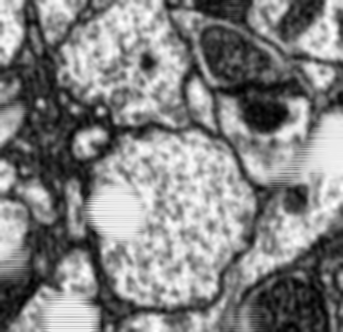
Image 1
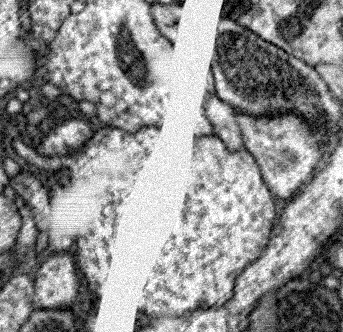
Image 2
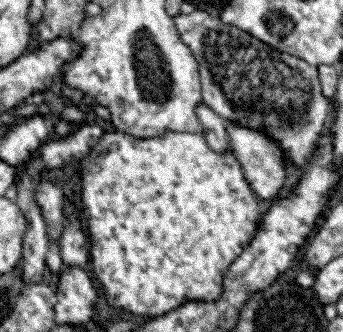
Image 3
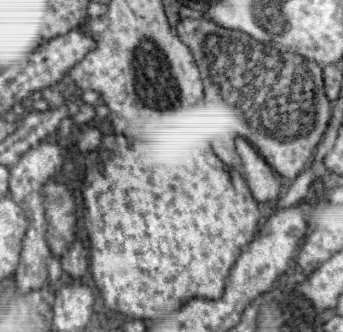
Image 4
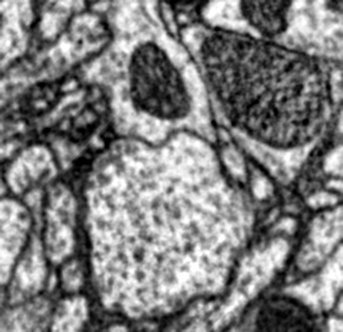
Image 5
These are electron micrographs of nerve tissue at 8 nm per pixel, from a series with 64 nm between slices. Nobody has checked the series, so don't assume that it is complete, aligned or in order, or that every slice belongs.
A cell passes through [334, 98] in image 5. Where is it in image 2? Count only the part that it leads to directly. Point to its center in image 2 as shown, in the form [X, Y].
[335, 78]

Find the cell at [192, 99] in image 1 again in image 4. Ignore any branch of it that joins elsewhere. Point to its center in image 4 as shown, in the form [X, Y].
[224, 145]

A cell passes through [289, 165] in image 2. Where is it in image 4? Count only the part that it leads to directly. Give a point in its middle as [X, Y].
[265, 187]

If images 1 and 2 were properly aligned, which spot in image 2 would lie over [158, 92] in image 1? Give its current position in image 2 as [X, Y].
[144, 88]

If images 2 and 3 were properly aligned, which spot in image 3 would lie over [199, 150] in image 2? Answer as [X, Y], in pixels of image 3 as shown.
[180, 144]

